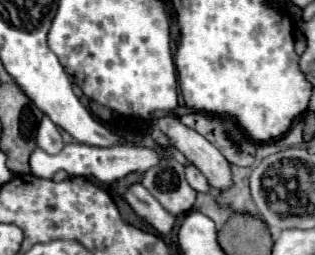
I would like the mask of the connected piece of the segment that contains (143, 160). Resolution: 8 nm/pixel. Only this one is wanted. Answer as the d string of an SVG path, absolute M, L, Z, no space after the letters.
M67 143L63 147L63 151L59 155L47 155L45 151L41 151L39 147L33 151L31 155L31 173L37 177L45 177L51 179L59 169L65 169L69 175L81 175L81 177L89 177L93 175L95 179L103 181L103 183L113 183L119 181L121 177L139 171L145 173L147 169L155 167L159 163L159 157L153 149L145 149L145 147L123 147L123 145L115 145L115 147L95 147L95 145L85 145L85 143Z

